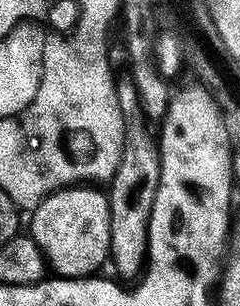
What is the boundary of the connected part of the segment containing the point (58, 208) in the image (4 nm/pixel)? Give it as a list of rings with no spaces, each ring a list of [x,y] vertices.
[[[87,184],[67,186],[64,190],[56,190],[48,194],[40,204],[34,206],[31,211],[33,219],[29,222],[28,237],[35,240],[35,244],[41,250],[48,269],[58,278],[88,278],[96,275],[101,265],[106,265],[110,257],[109,241],[111,240],[111,228],[109,227],[109,199],[106,191],[91,190]]]

